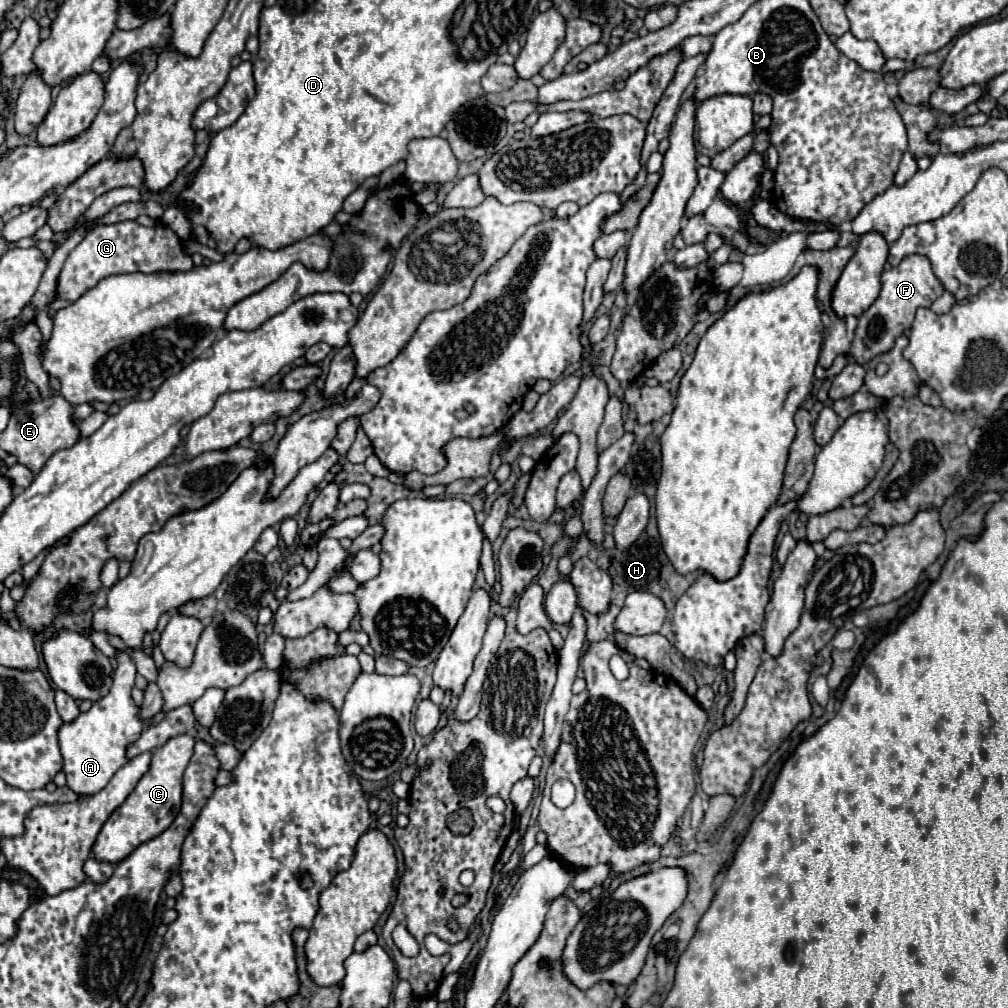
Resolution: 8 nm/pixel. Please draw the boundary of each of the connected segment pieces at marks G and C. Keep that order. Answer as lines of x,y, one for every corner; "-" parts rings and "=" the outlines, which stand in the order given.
119,221
111,225
95,225
83,237
83,241
69,253
57,283
57,299
77,301
89,287
95,287
97,281
117,273
133,271
189,271
193,267
191,255
185,253
185,243
167,227
143,227
137,221
=
177,735
169,739
165,745
155,749
149,773
143,775
143,779
137,783
137,787
125,799
125,803
117,807
101,827
93,845
93,857
97,861
117,865
133,849
161,835
173,823
173,819
181,809
181,779
193,755
193,745
195,745
195,739
191,735

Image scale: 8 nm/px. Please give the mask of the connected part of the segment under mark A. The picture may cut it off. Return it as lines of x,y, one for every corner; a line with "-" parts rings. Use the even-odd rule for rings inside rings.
117,649
117,663
119,667
115,671
111,691
103,699
95,701
89,711
79,713
79,717
71,723
63,723
57,731
67,785
79,795
95,795
101,791
115,771
127,763
125,747
143,731
143,723
137,717
137,705
131,697
137,669
125,649

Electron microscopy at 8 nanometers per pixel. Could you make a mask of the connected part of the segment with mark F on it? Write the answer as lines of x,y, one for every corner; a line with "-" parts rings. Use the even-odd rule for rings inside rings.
909,255
905,257
897,267
885,269
881,275
881,293
875,299
875,303
859,317
859,325
855,329
855,339
851,345
849,355
865,365
869,363
873,357
887,353
895,339
911,327
915,311
919,307
931,307
931,303
943,295
943,285
941,281
935,277
933,269
931,269
931,261
923,255

